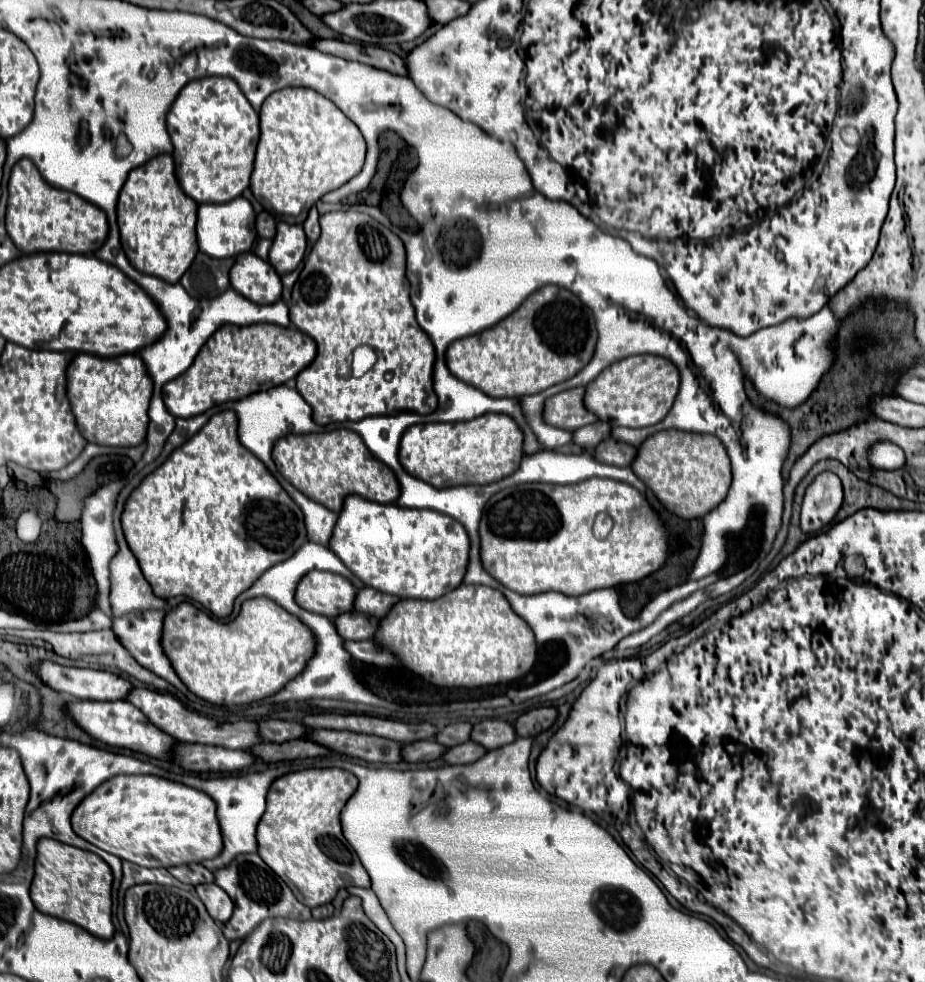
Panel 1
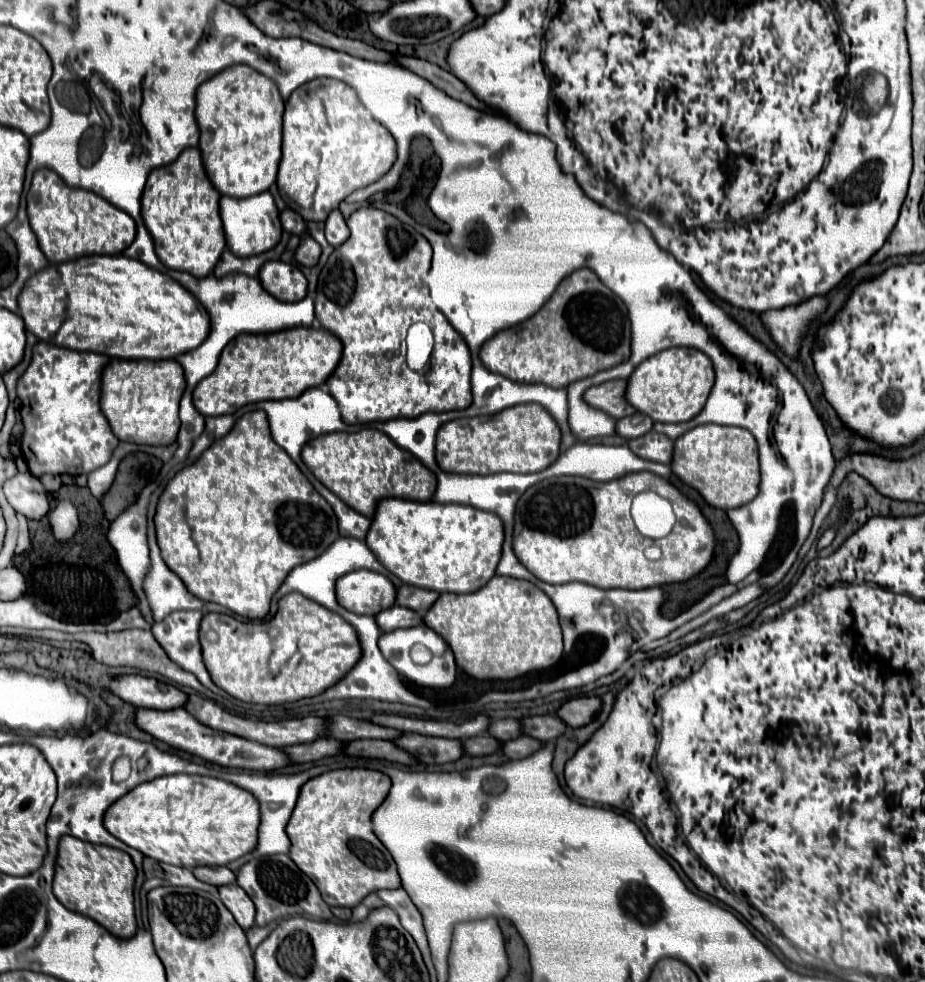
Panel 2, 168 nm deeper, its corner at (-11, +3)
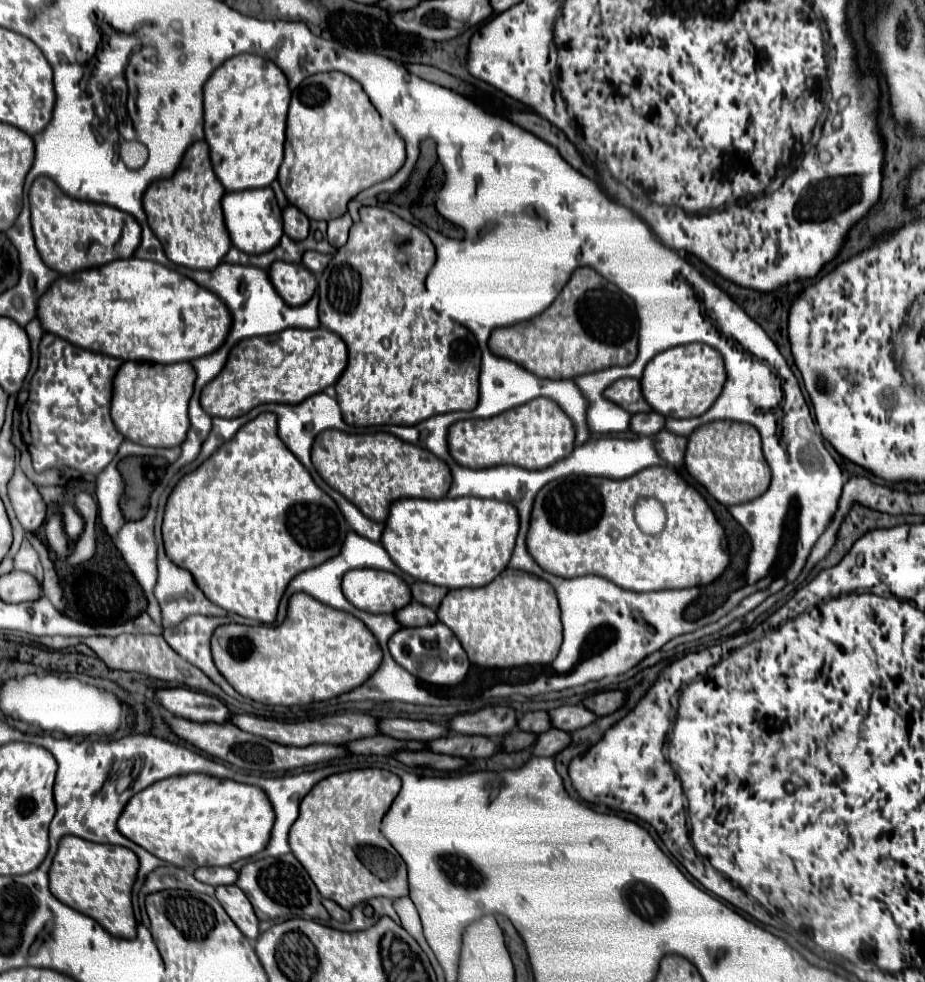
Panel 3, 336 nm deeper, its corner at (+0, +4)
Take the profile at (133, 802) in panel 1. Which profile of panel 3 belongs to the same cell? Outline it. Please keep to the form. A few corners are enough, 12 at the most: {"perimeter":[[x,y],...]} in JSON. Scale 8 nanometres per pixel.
{"perimeter":[[191,773],[151,783],[117,829],[191,873],[263,851],[259,787]]}

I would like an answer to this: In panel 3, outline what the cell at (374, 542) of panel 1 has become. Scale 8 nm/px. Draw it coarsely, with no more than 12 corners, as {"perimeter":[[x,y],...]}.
{"perimeter":[[479,497],[397,499],[379,539],[417,581],[483,587],[519,517]]}

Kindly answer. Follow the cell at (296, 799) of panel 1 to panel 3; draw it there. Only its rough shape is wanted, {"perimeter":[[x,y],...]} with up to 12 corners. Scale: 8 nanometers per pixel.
{"perimeter":[[369,767],[301,799],[289,847],[351,909],[409,893],[379,831],[399,787]]}

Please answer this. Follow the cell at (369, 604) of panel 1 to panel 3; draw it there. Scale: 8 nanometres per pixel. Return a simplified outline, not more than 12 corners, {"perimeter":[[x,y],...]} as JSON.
{"perimeter":[[415,581],[411,595],[421,605],[437,607],[445,587]]}

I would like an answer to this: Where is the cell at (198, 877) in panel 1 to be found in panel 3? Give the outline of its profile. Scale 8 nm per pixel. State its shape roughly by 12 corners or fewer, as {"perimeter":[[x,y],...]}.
{"perimeter":[[199,867],[193,875],[213,887],[233,885],[231,867]]}

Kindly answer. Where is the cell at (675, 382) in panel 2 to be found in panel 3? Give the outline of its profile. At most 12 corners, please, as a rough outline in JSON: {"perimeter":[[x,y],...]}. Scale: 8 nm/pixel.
{"perimeter":[[691,343],[657,353],[643,399],[663,417],[703,415],[721,393],[721,355]]}

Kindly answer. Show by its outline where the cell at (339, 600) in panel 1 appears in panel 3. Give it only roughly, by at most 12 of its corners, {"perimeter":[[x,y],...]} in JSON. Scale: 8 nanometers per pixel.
{"perimeter":[[353,569],[343,595],[367,613],[395,613],[409,585],[377,569]]}

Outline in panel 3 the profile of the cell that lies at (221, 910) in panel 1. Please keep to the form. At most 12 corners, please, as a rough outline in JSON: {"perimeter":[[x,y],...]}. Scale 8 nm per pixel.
{"perimeter":[[237,885],[215,897],[241,933],[257,939],[259,921]]}

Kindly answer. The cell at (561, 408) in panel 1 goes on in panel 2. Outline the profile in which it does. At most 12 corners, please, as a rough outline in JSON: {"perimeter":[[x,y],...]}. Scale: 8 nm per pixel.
{"perimeter":[[626,380],[586,390],[584,400],[614,418],[636,412]]}

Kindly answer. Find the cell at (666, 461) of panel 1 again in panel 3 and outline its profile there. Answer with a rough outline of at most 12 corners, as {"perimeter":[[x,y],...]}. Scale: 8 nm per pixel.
{"perimeter":[[711,421],[685,469],[727,507],[771,481],[757,429]]}

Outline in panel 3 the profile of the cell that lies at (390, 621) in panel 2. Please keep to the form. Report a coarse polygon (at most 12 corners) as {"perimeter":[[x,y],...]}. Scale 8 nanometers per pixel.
{"perimeter":[[411,601],[393,613],[403,627],[437,623],[435,609]]}

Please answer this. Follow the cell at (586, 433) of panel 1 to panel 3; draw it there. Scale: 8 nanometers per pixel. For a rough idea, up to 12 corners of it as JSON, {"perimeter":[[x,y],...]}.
{"perimeter":[[655,411],[631,415],[629,429],[637,435],[655,435],[665,419]]}

